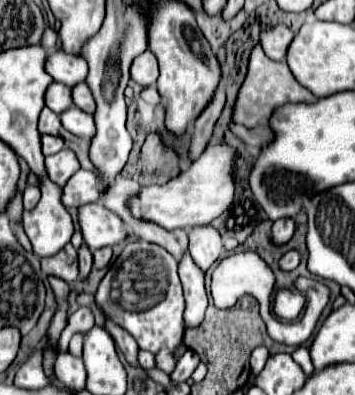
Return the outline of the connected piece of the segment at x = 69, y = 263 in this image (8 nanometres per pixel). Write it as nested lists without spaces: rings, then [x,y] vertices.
[[[67,243],[57,255],[43,257],[41,259],[41,269],[47,275],[55,275],[55,277],[65,279],[67,283],[73,283],[79,277],[77,249],[71,243]]]

